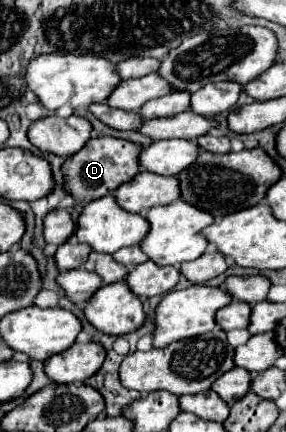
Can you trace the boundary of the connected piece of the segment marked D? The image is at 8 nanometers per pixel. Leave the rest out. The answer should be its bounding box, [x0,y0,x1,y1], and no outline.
[63,136,143,202]

